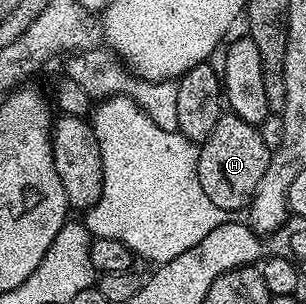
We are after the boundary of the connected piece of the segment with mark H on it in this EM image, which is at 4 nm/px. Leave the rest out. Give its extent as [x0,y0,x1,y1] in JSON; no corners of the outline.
[198,113,271,213]

